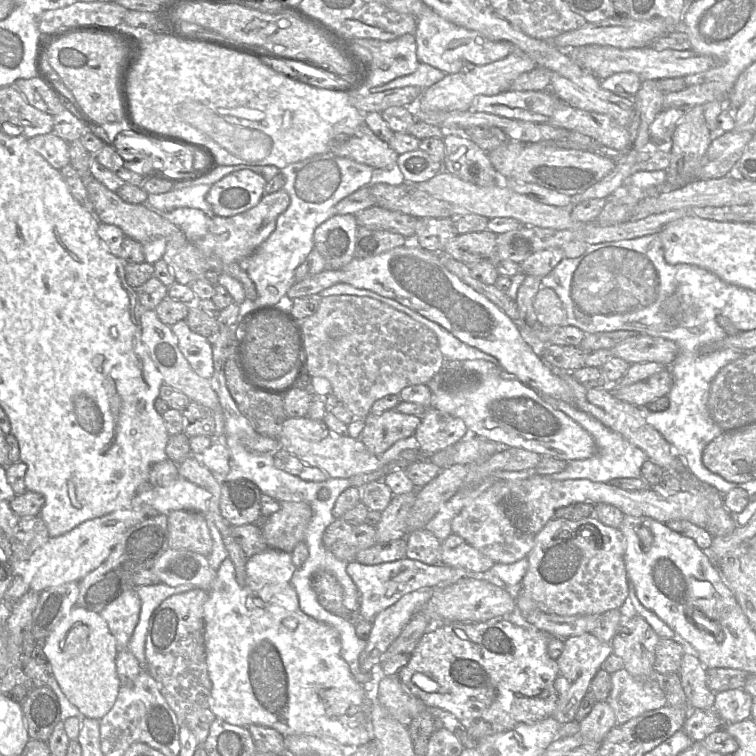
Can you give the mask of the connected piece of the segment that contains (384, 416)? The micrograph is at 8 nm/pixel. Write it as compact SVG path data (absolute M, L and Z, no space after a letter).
M396 409L365 417L360 440L372 454L381 456L396 441L415 434L421 418Z

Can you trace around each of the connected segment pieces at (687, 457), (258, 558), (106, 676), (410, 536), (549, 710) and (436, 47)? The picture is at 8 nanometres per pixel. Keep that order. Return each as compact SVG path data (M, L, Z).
M717 318L714 321L714 329L709 329L704 325L695 325L688 329L676 325L677 322L667 324L656 322L653 325L655 327L653 336L671 340L678 346L677 357L669 366L673 378L672 387L667 395L669 407L662 412L652 412L646 406L639 407L639 409L646 422L660 432L677 455L684 460L688 471L725 495L730 490L738 488L737 483L729 483L723 477L707 469L702 462L704 448L723 433L723 430L713 421L708 411L710 385L720 369L753 351L724 349L704 352L705 346L728 336L717 323Z
M267 548L257 553L246 562L246 581L240 584L236 578L233 561L227 557L216 570L216 577L208 591L204 603L204 643L206 664L212 682L210 708L216 717L237 726L248 727L251 724L262 725L277 730L283 736L312 735L320 738L332 738L349 751L373 741L371 721L371 702L367 698L367 690L353 677L349 665L341 656L341 643L338 632L330 625L317 621L305 614L299 607L297 594L291 584L296 569L290 552Z
M75 606L71 609L51 634L44 640L43 652L49 662L49 671L68 700L75 705L86 718L100 720L113 707L120 688L116 672L117 643L106 621L99 613Z
M426 528L410 532L405 537L406 557L428 565L440 563L441 541Z
M507 619L433 624L419 639L408 663L398 671L397 677L427 707L451 713L478 741L519 724L537 723L554 714L558 701L558 663L548 655L549 638L548 634L534 626L518 625Z
M429 7L417 18L414 36L419 62L431 65L446 75L459 73L469 66L482 66L501 60L514 51L511 43L491 41L479 32L449 22Z

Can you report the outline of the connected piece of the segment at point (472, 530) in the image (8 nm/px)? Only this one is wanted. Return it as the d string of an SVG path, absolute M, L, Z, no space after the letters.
M533 472L526 479L514 481L496 480L493 485L463 507L453 518L451 522L452 534L462 537L468 544L491 558L495 563L514 563L528 556L534 545L536 535L548 521L555 518L554 514L558 508L577 502L588 502L594 505L599 503L611 504L617 507L624 515L634 517L647 516L662 523L667 523L671 520L686 520L701 528L705 528L707 523L707 500L689 490L683 489L674 494L665 494L657 487L628 491L609 483L593 482L588 479L553 480Z

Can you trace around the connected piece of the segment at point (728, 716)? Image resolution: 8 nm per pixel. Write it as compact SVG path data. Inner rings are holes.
M743 688L715 693L714 712L724 721L732 724L751 717L752 696Z

